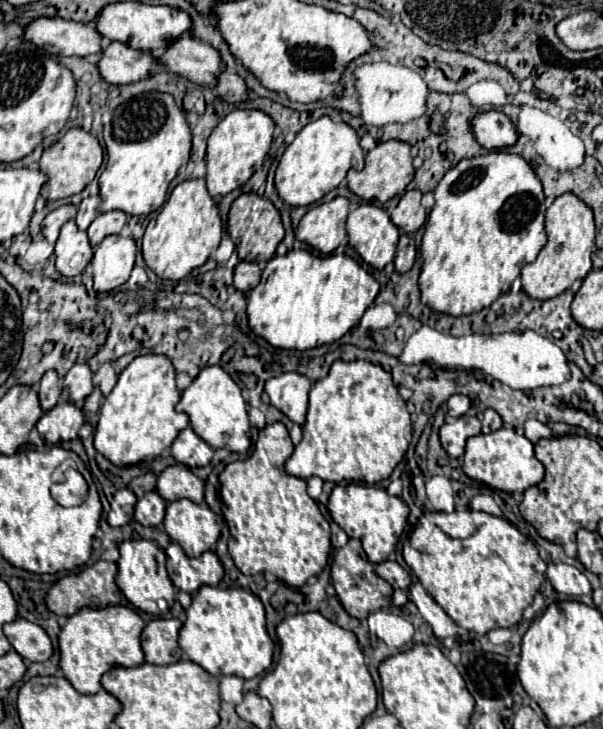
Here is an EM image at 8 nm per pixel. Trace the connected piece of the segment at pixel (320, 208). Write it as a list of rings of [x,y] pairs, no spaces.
[[[336,196],[330,202],[318,204],[314,208],[310,208],[304,218],[300,220],[298,228],[296,228],[296,238],[304,244],[308,244],[310,248],[318,250],[320,254],[332,254],[336,252],[344,242],[346,242],[346,218],[348,218],[348,200],[342,196]]]

